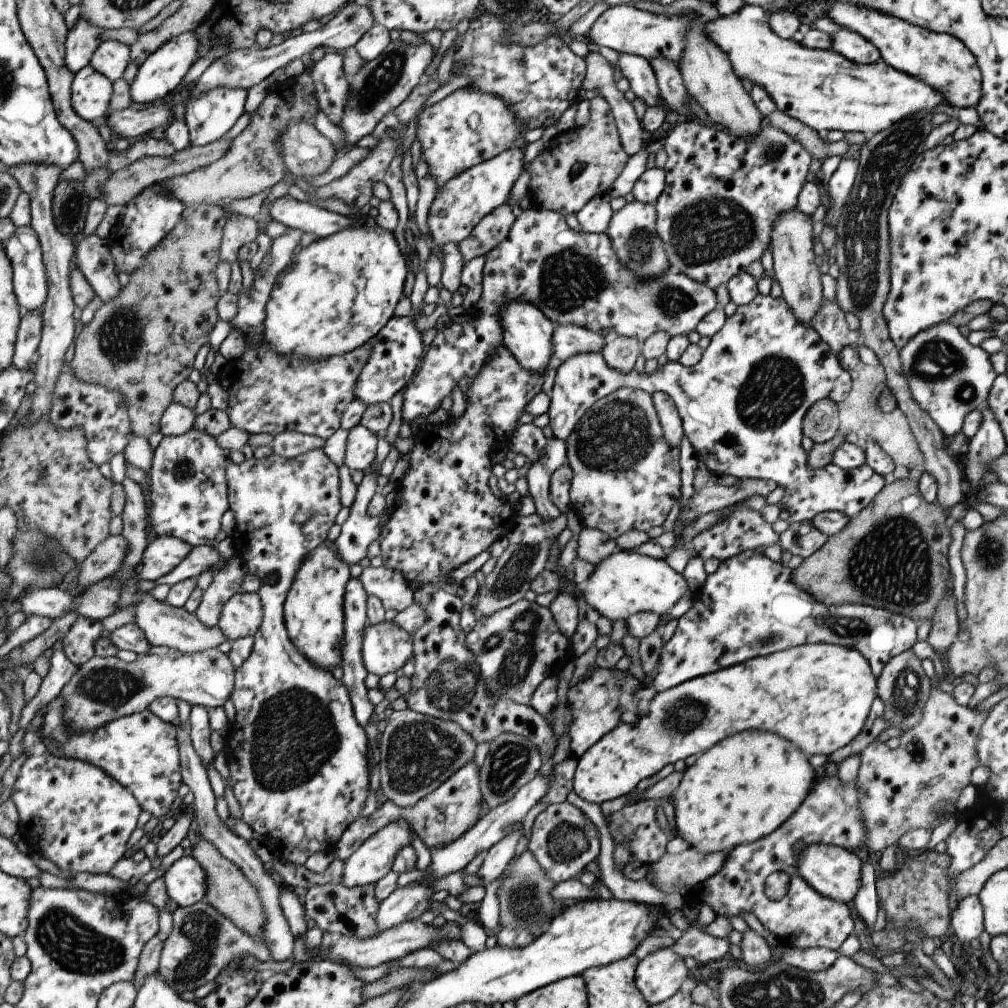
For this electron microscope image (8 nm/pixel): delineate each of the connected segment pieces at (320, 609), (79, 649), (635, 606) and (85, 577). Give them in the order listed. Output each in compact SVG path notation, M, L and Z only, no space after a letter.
M323 541L317 548L307 553L295 571L290 588L283 601L283 620L290 641L303 656L313 664L327 669L340 664L343 636L343 595L347 581L350 579L348 564L338 555L331 541Z
M77 616L62 640L67 660L77 667L89 661L95 655L94 644L101 630L103 625L99 621Z
M615 550L609 556L601 559L587 578L581 579L583 586L582 595L585 599L587 608L593 608L600 616L613 623L618 620L626 620L631 615L642 612L665 615L673 604L683 596L688 590L687 583L682 575L671 570L663 559L652 558L646 555L638 554L634 551Z
M121 535L110 536L101 542L82 562L75 593L87 588L98 580L109 577L122 568L122 562L127 552L126 540Z

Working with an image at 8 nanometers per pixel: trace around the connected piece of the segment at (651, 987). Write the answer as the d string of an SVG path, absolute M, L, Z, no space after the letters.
M667 947L639 960L634 970L634 983L648 1005L673 996L687 978L683 959Z

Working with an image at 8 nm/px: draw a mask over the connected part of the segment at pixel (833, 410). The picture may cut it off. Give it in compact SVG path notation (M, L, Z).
M816 400L802 416L802 436L807 436L814 443L828 441L838 432L837 412L837 405L832 400Z

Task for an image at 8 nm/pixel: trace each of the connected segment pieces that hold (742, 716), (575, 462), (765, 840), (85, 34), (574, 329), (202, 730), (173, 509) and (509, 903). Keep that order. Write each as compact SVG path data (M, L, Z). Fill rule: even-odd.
M819 643L799 645L773 652L769 656L747 659L745 662L683 681L673 688L655 692L647 714L640 715L633 723L620 722L576 758L572 789L584 801L600 805L633 792L638 782L659 772L663 766L683 761L691 754L704 753L717 740L723 740L743 730L773 732L797 746L803 754L821 754L828 757L859 734L875 697L876 678L862 654L853 649Z
M619 387L613 392L610 392L607 396L596 400L583 413L583 416L578 420L577 424L573 427L573 430L567 435L564 443L566 444L567 463L572 470L570 489L568 492L569 508L579 517L583 527L603 531L610 539L616 539L620 534L633 529L646 533L648 530L651 530L653 526L661 526L661 524L663 524L665 516L668 515L667 512L673 508L675 500L680 497L678 448L670 448L670 446L664 442L663 433L650 394L647 394L645 391Z
M837 776L823 777L812 784L807 796L799 804L799 808L779 826L776 826L775 830L753 842L734 846L728 851L719 870L700 882L699 885L694 886L693 890L689 890L692 894L687 897L685 903L687 906L698 907L707 905L716 916L721 915L725 918L733 915L739 916L741 912L751 912L761 926L776 936L779 946L797 947L798 949L825 947L837 951L841 942L853 932L853 920L849 915L847 905L817 894L805 880L799 877L796 871L798 856L808 845L831 845L848 851L853 850L853 848L859 851L861 847L865 846L865 842L866 826L862 821L862 812L858 803L858 784L855 780L843 782ZM772 872L785 872L789 876L787 894L778 901L768 899L763 890L765 879Z
M79 17L72 28L67 31L66 63L67 68L75 74L90 61L94 48L100 43L102 28L90 25Z
M554 325L551 333L550 358L552 365L579 353L599 353L606 339L599 333L575 325Z
M190 705L188 716L189 738L199 760L205 765L211 762L213 753L209 748L209 732L207 708L201 705Z
M193 427L177 436L163 435L153 451L151 468L148 472L150 509L147 513L156 536L175 537L192 547L215 543L213 538L221 530L219 519L228 509L224 460L224 452L215 443L215 438L194 430Z
M528 848L522 851L519 856L513 855L499 877L503 878L503 881L496 889L499 908L498 923L505 929L538 927L540 932L544 933L552 918L569 904L564 900L551 897L551 890L556 884L547 878L547 873L539 866Z

